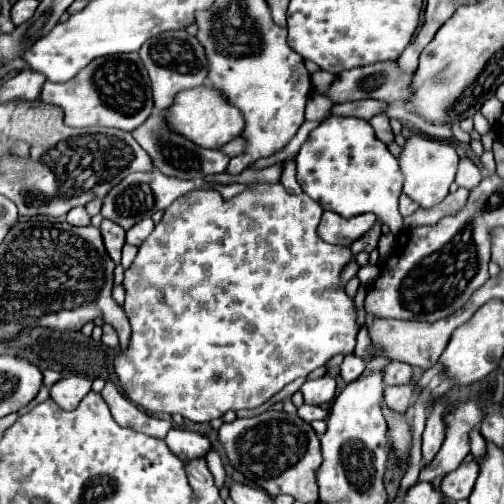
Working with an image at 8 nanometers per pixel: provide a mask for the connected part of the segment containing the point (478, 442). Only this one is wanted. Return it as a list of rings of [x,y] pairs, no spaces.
[[[473,430],[473,434],[469,438],[471,438],[471,454],[473,454],[473,460],[475,462],[481,462],[485,458],[485,454],[487,454],[487,442],[479,434],[479,430]]]

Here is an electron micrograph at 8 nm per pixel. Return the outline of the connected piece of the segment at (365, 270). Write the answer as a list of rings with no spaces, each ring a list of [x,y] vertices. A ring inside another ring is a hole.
[[[378,265],[375,266],[364,266],[360,267],[357,272],[357,277],[359,278],[361,283],[365,283],[367,285],[372,284],[375,280],[381,275],[381,267]]]

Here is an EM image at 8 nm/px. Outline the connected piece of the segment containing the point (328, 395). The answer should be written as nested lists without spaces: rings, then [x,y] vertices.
[[[317,378],[317,380],[307,380],[301,386],[301,392],[305,396],[305,404],[325,404],[331,402],[335,396],[335,380],[333,378]]]

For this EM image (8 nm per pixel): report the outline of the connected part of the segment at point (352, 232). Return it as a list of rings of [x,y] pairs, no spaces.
[[[323,212],[317,234],[321,240],[325,240],[329,244],[349,246],[351,242],[361,238],[361,234],[365,234],[365,230],[369,230],[369,226],[373,226],[375,220],[377,220],[377,216],[373,216],[373,214],[361,214],[361,216],[345,220],[345,218],[337,216],[335,212]]]

